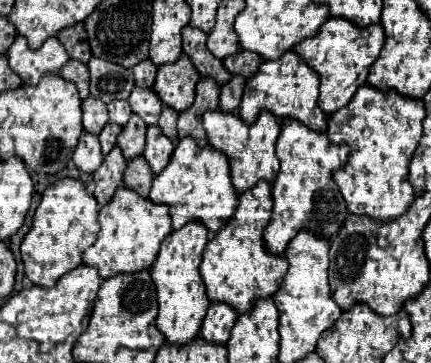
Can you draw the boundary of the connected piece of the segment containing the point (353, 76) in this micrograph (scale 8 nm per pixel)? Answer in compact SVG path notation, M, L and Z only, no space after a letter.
M328 18L328 22L322 24L322 28L318 30L318 34L298 42L294 52L298 52L302 60L318 72L320 76L318 106L326 114L334 114L336 110L346 106L354 96L354 92L366 82L368 70L372 62L376 62L382 46L384 46L384 28L380 24L360 28L346 18Z

